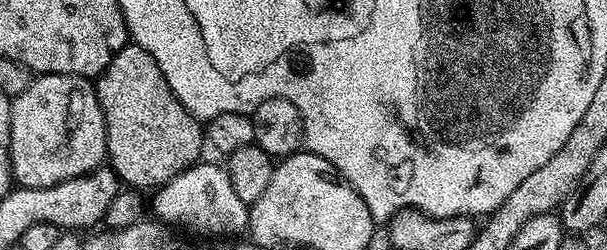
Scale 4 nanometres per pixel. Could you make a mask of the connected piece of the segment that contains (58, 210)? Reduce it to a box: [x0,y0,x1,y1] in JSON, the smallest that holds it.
[18,167,120,230]

